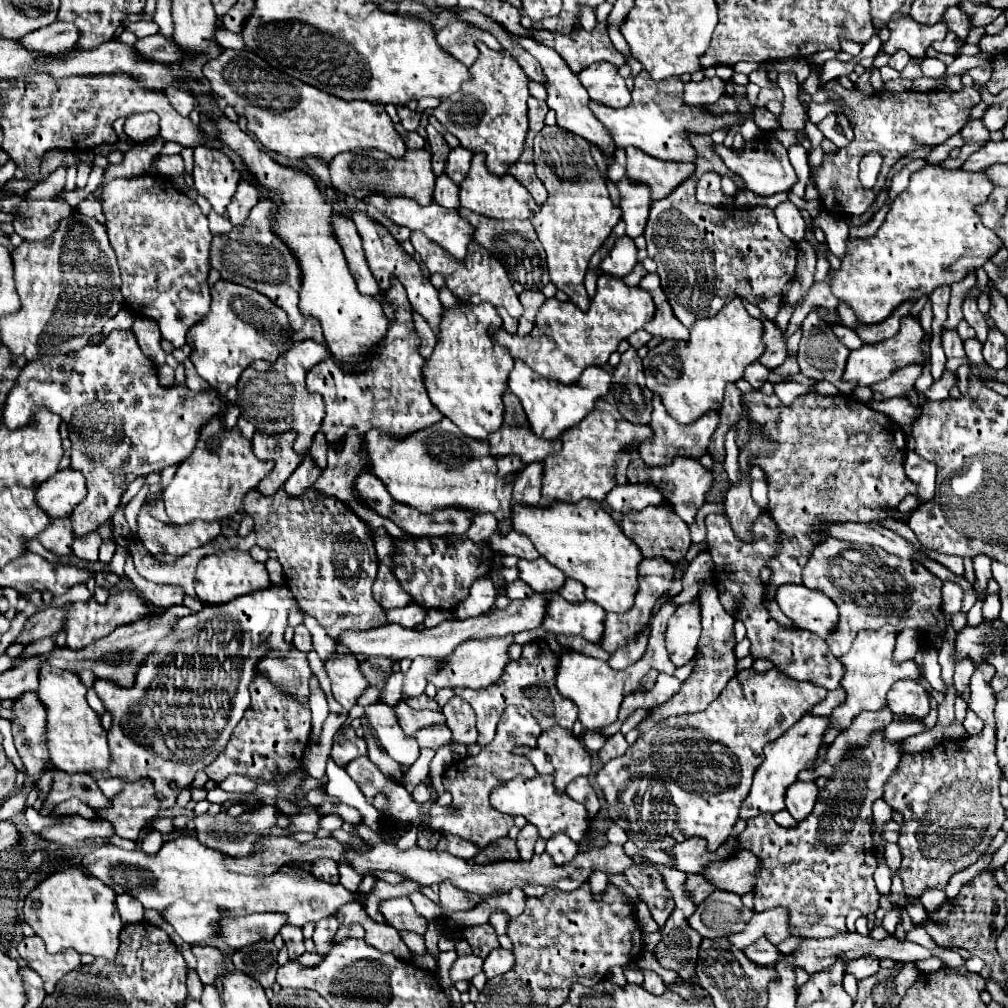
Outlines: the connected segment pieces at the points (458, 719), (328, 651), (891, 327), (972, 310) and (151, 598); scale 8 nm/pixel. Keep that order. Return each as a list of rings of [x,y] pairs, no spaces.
[[[453,697],[445,707],[443,715],[447,717],[447,725],[453,733],[453,743],[471,745],[477,741],[477,729],[475,729],[475,711],[467,701],[461,697]]]
[[[305,614],[303,624],[312,635],[313,647],[317,651],[322,662],[325,662],[336,651],[336,641],[329,637],[315,618]]]
[[[905,301],[905,305],[899,305],[897,313],[891,313],[891,317],[887,317],[885,321],[877,325],[865,325],[857,321],[853,331],[863,339],[863,343],[879,343],[879,341],[891,339],[899,331],[899,321],[909,315],[911,307],[913,307],[913,301]]]
[[[967,297],[965,303],[963,303],[963,315],[965,315],[965,321],[975,329],[975,339],[979,339],[981,343],[987,339],[987,333],[989,333],[989,327],[987,327],[987,321],[985,317],[979,313],[977,309],[977,301],[973,297]]]
[[[127,555],[124,566],[125,575],[133,581],[133,585],[137,587],[139,595],[145,599],[145,603],[153,605],[153,607],[171,607],[171,605],[179,605],[183,603],[185,591],[181,587],[171,587],[171,585],[157,585],[151,581],[145,581],[137,571],[135,571],[132,556]]]

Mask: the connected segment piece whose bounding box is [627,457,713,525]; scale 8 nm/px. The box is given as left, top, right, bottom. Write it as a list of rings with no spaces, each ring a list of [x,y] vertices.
[[[675,457],[671,463],[661,465],[661,467],[653,467],[653,469],[649,469],[647,465],[643,465],[641,459],[635,461],[635,463],[631,463],[629,467],[631,467],[631,469],[627,471],[627,475],[629,475],[629,481],[631,481],[631,483],[641,483],[641,481],[651,481],[651,483],[655,483],[655,485],[667,495],[667,499],[673,503],[673,511],[675,511],[687,525],[691,525],[691,523],[695,521],[695,515],[697,515],[697,511],[701,509],[701,505],[705,503],[705,493],[709,491],[711,481],[713,481],[711,473],[709,473],[705,467],[701,467],[697,461],[689,461],[689,459],[685,459],[685,457]]]

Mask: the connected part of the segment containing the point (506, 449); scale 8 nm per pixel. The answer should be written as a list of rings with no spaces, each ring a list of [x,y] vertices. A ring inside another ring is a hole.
[[[505,389],[503,393],[503,405],[505,405],[505,417],[499,431],[491,433],[487,437],[493,457],[501,455],[517,455],[525,465],[537,461],[541,463],[547,455],[555,455],[561,451],[561,441],[545,441],[543,437],[537,437],[529,429],[529,421],[525,417],[521,401]]]

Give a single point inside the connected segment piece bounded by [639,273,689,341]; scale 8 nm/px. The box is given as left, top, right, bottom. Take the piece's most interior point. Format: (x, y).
(665, 325)

